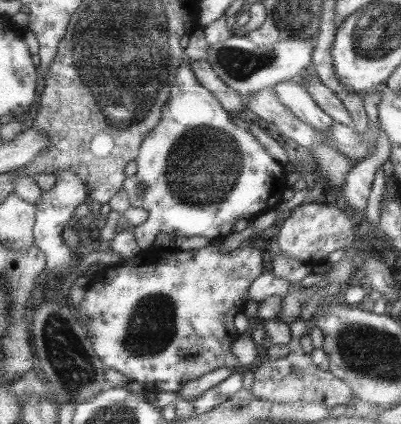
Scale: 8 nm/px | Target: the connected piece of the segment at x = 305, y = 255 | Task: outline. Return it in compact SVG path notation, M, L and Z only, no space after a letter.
M302 203L284 215L279 225L277 242L282 255L313 268L325 262L334 250L358 242L358 234L354 222L350 219L350 212L339 203Z

